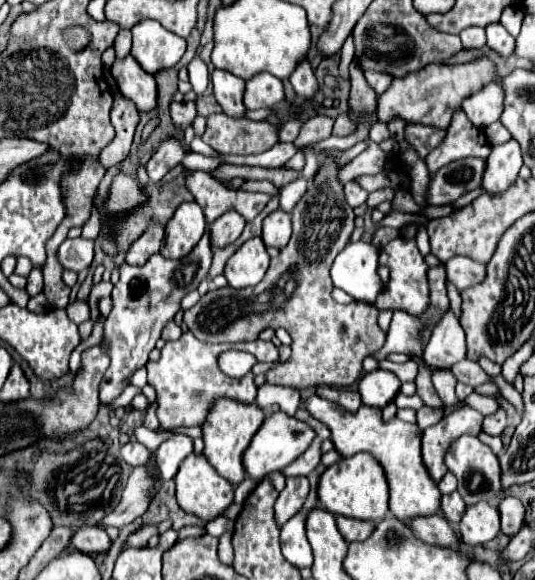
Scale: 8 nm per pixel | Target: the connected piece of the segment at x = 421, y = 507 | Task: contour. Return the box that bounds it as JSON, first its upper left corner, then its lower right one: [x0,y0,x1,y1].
[303,395,441,521]

